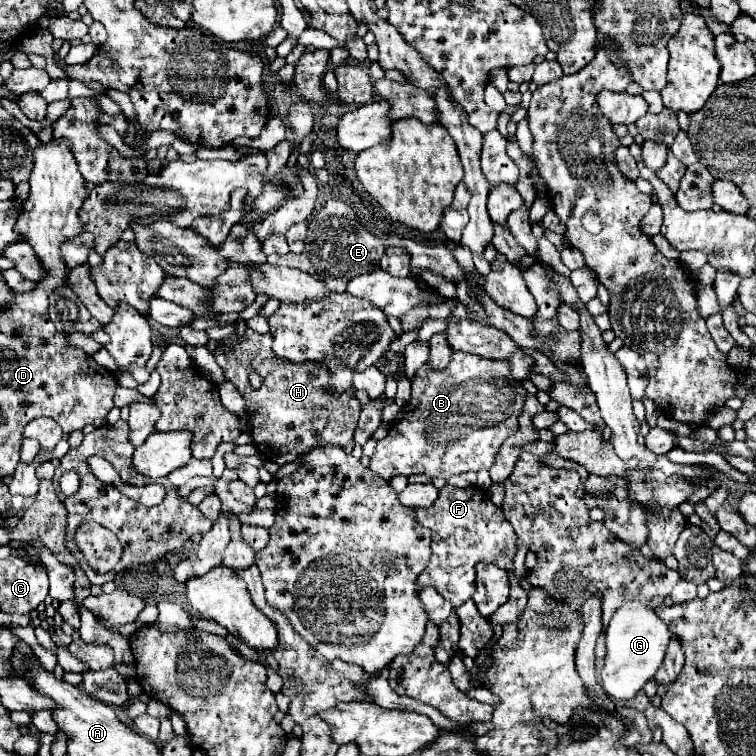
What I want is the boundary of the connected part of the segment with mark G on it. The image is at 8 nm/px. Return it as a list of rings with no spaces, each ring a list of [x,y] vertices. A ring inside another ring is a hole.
[[[637,601],[623,603],[611,617],[607,627],[607,653],[601,667],[601,685],[605,693],[617,701],[633,699],[647,681],[659,671],[671,633],[657,613]]]

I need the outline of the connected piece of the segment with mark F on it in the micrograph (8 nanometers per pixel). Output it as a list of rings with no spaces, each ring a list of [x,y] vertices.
[[[445,485],[439,489],[439,497],[435,499],[435,503],[431,507],[413,507],[415,511],[415,519],[419,523],[423,523],[425,527],[433,529],[433,543],[431,543],[431,565],[427,565],[427,569],[419,575],[417,583],[419,585],[433,585],[435,589],[439,589],[439,593],[449,599],[455,607],[463,605],[475,589],[475,565],[479,561],[491,561],[493,565],[505,569],[505,571],[513,571],[513,559],[517,555],[517,535],[513,533],[513,527],[505,521],[501,507],[497,507],[491,499],[489,493],[479,489],[479,487],[467,487],[467,489],[457,489],[451,485]]]

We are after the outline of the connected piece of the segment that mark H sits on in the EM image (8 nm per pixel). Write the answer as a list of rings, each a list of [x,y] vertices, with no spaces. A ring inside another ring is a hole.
[[[247,329],[243,341],[235,343],[233,337],[227,337],[225,351],[215,355],[225,373],[225,379],[235,383],[245,397],[247,421],[251,421],[251,437],[257,451],[263,457],[277,461],[279,465],[329,443],[339,445],[351,453],[355,447],[353,433],[361,415],[361,405],[353,397],[353,389],[345,391],[345,395],[333,395],[329,391],[329,373],[325,367],[313,363],[293,365],[291,361],[285,361],[271,351],[271,341],[273,339],[269,333],[259,335]],[[253,369],[263,377],[261,389],[251,389],[249,385],[247,375]]]

